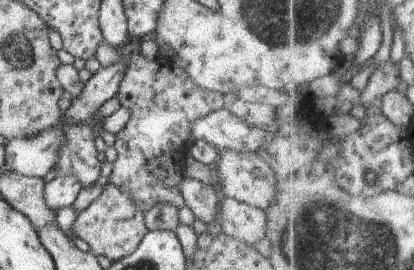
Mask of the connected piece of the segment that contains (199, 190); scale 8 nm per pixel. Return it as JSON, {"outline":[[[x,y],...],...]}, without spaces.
{"outline":[[[182,177],[178,188],[183,198],[183,204],[191,210],[195,218],[205,226],[215,220],[218,216],[220,201],[217,201],[212,186]]]}

